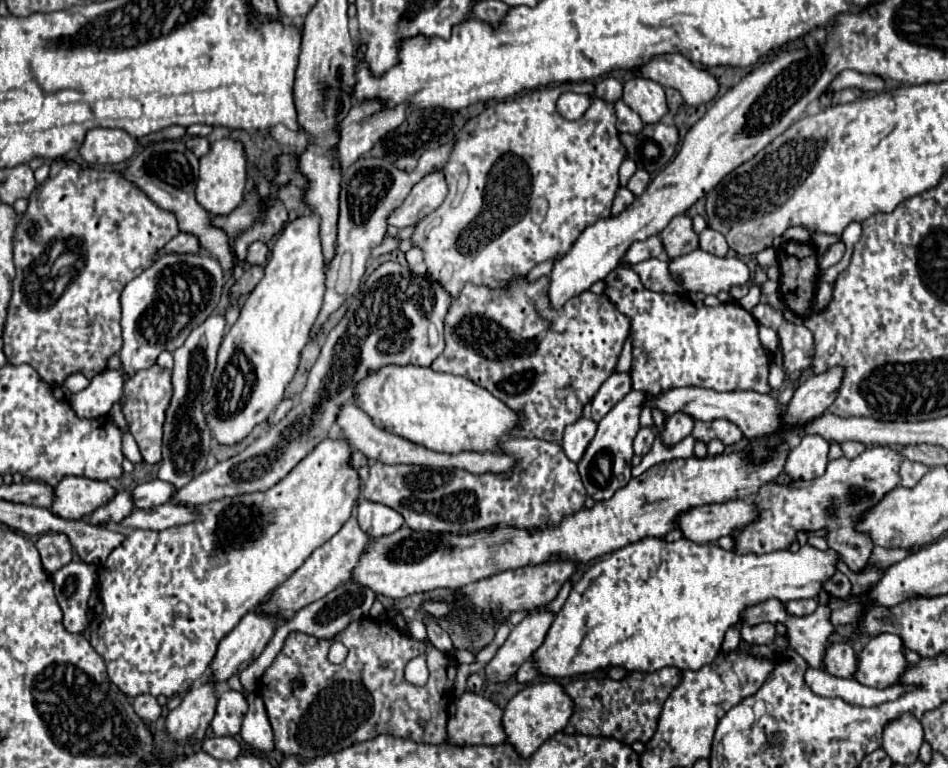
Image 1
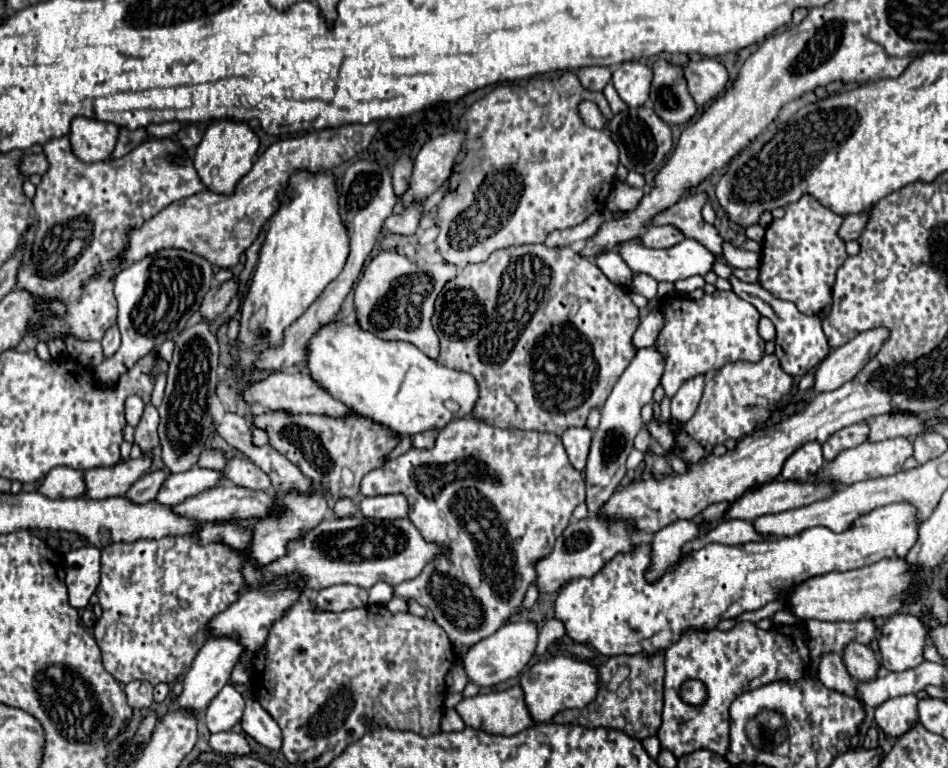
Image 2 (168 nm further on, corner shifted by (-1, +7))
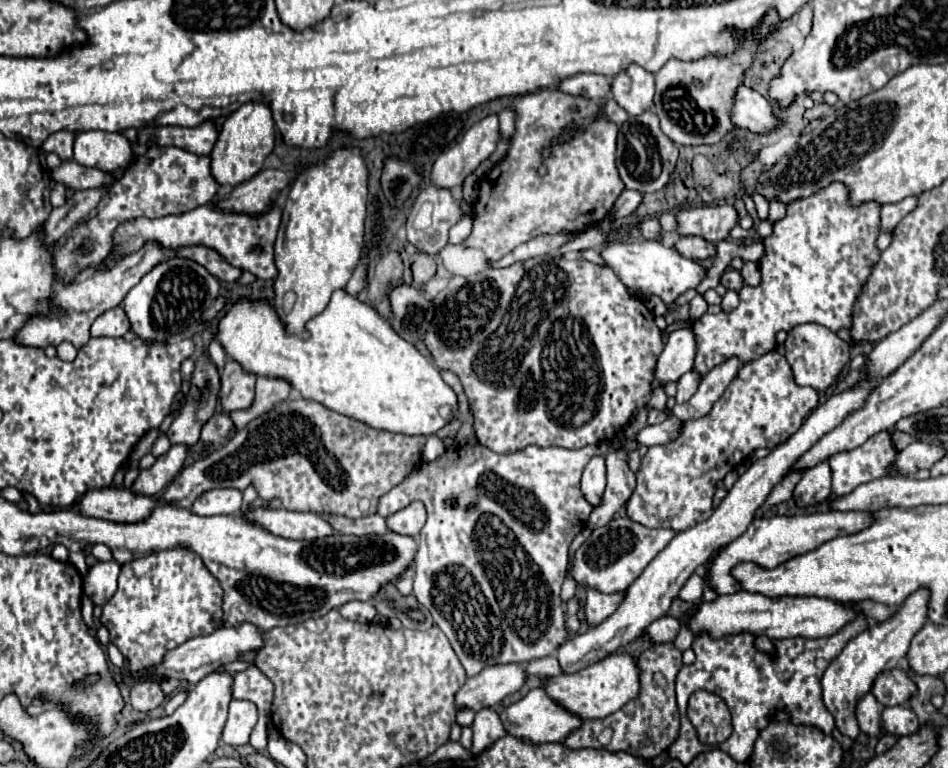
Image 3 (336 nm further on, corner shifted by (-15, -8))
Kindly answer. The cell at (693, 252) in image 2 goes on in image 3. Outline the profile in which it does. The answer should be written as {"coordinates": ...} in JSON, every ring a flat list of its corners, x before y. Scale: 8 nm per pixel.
{"coordinates":[[606,241,600,255,628,289,636,289,642,295,658,295,666,305,670,305,678,295,686,293,686,289,698,287,706,275,706,269,696,261,682,257,676,249,664,247,658,241]]}

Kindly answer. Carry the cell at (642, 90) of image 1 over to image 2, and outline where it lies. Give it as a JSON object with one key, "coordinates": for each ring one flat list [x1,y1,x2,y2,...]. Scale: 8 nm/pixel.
{"coordinates":[[624,62,612,74,612,84,630,108,640,108,650,98,652,70,644,62]]}

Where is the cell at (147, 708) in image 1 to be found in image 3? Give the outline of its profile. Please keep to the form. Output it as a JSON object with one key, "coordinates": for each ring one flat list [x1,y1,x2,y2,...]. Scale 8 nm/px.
{"coordinates":[[136,683,130,689,130,705,142,713,150,713,164,703,164,693,158,683]]}

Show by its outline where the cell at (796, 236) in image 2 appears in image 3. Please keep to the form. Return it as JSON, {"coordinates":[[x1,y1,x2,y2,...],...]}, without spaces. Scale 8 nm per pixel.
{"coordinates":[[830,183,828,187,812,193,810,197,796,199,786,205,786,217,776,221,772,235,766,237,764,255,758,263,762,281,756,287,744,285,740,291,740,305,730,313,710,315,704,313,694,321,694,333,698,343,694,369,702,375,708,373,716,363,728,359,728,355,740,355,740,361,752,361,774,349,774,335,778,331,790,331,802,323,818,323,830,331,840,331,852,327,852,307,866,285,874,265,880,259,876,239,880,235,880,203,870,201,862,205,852,205,848,199,848,187,844,183]]}

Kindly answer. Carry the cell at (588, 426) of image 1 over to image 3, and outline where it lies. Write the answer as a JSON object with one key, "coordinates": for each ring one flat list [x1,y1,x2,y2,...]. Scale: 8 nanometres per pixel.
{"coordinates":[[596,455,590,459,590,463,584,469,582,475,582,493,584,499,592,505,598,507,602,503,602,493,606,487,606,467,604,467,604,457]]}

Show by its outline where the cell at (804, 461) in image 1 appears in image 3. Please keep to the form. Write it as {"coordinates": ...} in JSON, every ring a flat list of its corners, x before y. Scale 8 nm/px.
{"coordinates":[[826,461,810,467,804,477,800,479,800,483,794,487,794,499,798,507,812,507,818,503,828,501,832,487,830,487,830,467]]}

